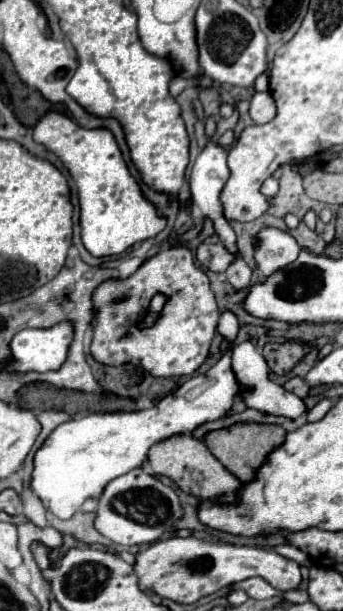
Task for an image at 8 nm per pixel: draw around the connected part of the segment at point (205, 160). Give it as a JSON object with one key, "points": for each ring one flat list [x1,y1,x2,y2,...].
{"points":[[209,143,199,153,199,157,191,169,189,185,191,185,193,203,203,211,205,217,213,219,215,231,221,237,221,241,225,243,225,247,229,251,237,253,235,233,233,233,229,221,225,221,223,207,219,201,219,193,221,193,221,189,229,177,229,169,227,169,225,159,227,159,225,149,217,143]]}

